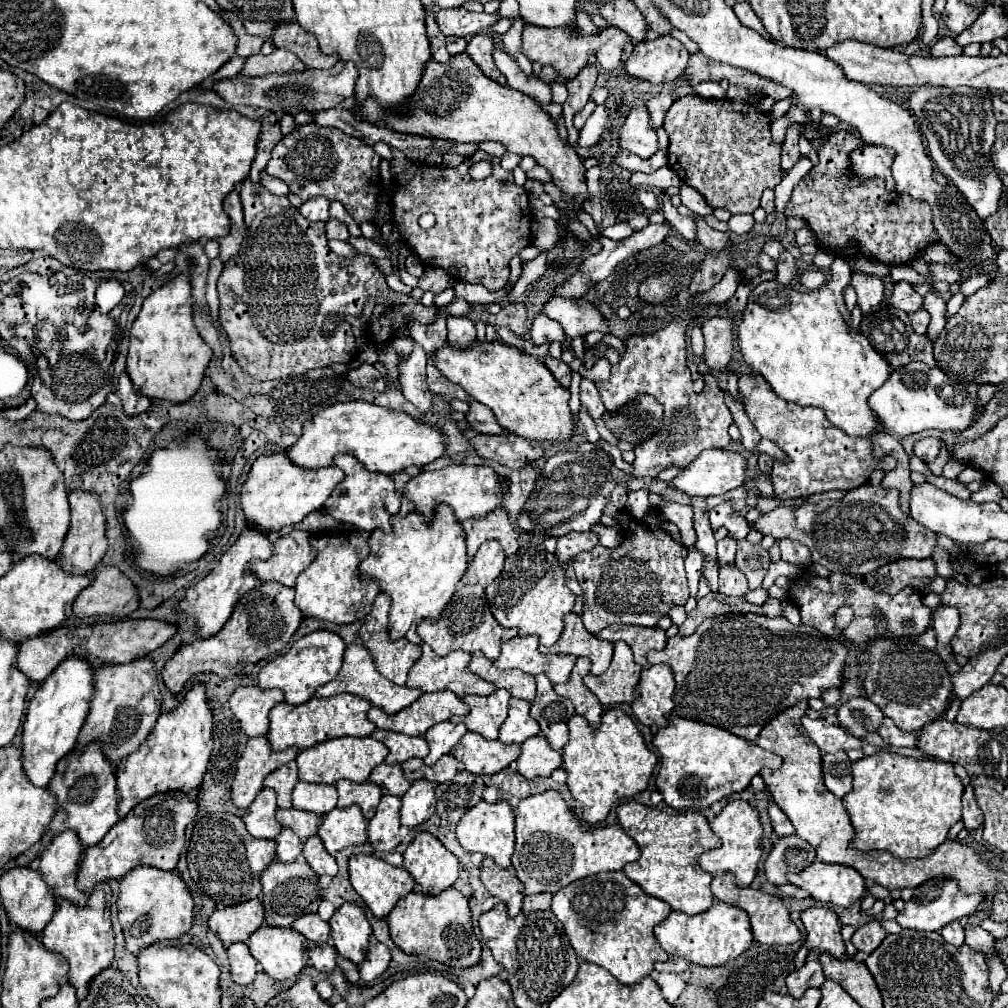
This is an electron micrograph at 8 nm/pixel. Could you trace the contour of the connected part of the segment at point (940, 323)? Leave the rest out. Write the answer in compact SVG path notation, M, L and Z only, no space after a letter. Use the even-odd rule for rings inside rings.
M930 292L930 294L924 296L924 308L926 308L926 310L930 312L930 316L932 316L926 336L934 342L934 340L938 338L938 334L942 332L944 324L946 324L946 302L944 302L938 294Z

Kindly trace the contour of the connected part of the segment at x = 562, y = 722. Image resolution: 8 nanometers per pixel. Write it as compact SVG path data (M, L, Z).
M536 676L536 698L532 700L530 714L542 728L542 734L548 738L550 748L562 750L568 742L568 726L566 722L574 716L574 706L570 700L558 696L552 690L552 682L544 676Z

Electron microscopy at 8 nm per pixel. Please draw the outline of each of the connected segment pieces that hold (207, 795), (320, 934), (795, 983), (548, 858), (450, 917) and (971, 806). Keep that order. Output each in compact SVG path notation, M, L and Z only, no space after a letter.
M206 770L204 782L198 792L198 814L194 822L186 828L186 844L182 848L178 874L192 892L210 896L220 906L234 906L252 900L260 894L260 872L266 870L274 860L276 844L274 840L250 838L244 822L242 810L238 810L230 800L232 782L218 780L214 770Z
M306 914L302 918L298 918L292 928L296 932L302 932L302 936L306 936L310 942L316 944L324 944L330 938L330 924L324 922L318 914Z
M812 950L806 958L806 964L800 968L800 970L794 970L788 978L786 978L786 986L788 986L788 992L794 996L794 998L802 998L802 994L812 988L812 986L822 986L822 982L826 980L824 978L824 972L822 972L822 966L820 966L820 950Z
M548 790L542 794L528 796L516 808L516 848L512 854L512 866L516 870L516 878L524 884L524 896L548 892L556 894L566 888L574 880L598 874L598 872L616 872L622 870L624 864L634 862L640 856L638 844L620 828L620 826L588 826L578 822L568 804L556 790Z
M448 888L438 896L424 896L420 892L412 892L410 896L398 900L386 920L390 926L390 938L406 954L422 954L430 960L454 968L470 968L480 962L482 946L472 928L468 898L464 898L454 888Z
M966 786L964 796L962 796L962 822L966 830L976 830L984 822L982 810L976 806L972 786Z

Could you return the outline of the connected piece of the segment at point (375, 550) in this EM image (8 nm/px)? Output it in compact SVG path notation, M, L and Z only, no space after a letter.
M438 506L438 514L434 514L432 524L426 524L416 512L410 512L400 522L402 526L392 526L392 532L388 534L370 534L370 556L358 566L360 578L374 580L380 586L380 592L388 594L392 600L388 616L388 632L392 640L402 638L410 624L418 624L422 620L434 622L456 592L468 564L466 536L448 506Z

